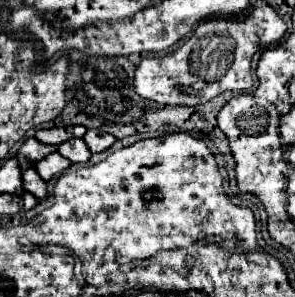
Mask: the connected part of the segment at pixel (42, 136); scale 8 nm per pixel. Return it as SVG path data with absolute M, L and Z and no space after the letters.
M73 125L73 127L53 127L53 129L39 129L35 139L49 143L49 145L61 145L73 137L83 137L85 135L83 125Z

